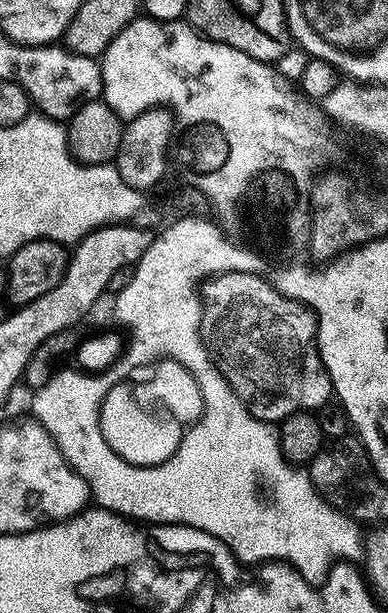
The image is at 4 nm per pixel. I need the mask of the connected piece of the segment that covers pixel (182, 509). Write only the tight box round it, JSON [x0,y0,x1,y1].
[31,370,360,585]

